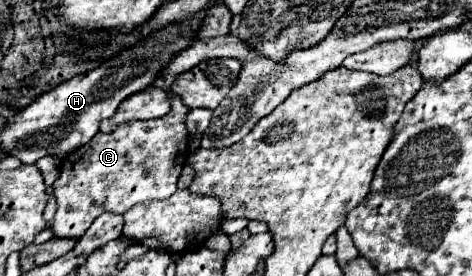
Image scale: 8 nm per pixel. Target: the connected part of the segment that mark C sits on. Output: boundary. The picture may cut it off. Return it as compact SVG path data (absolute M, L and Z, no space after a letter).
M170 94L170 100L172 100L170 114L156 120L124 122L110 134L98 132L86 146L62 158L60 176L54 182L54 196L56 196L58 210L54 216L52 230L58 238L80 238L86 234L92 222L104 212L124 214L138 202L168 198L176 192L176 182L188 156L188 130L184 126L188 108L182 106L182 102L174 98L174 94Z

